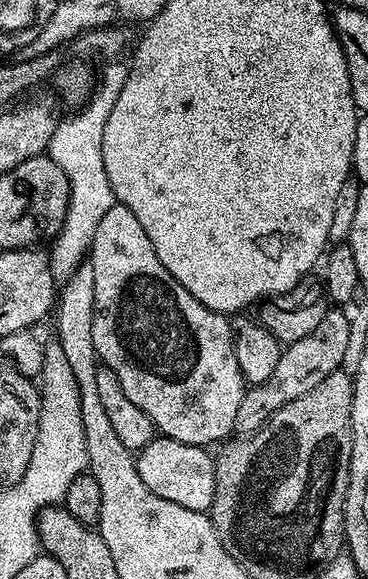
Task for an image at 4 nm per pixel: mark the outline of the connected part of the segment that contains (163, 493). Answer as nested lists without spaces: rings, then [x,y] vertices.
[[[155,437],[143,450],[136,452],[137,472],[151,493],[175,501],[175,505],[183,505],[183,509],[208,512],[215,497],[214,456],[209,453],[206,448],[187,445],[183,441]]]

